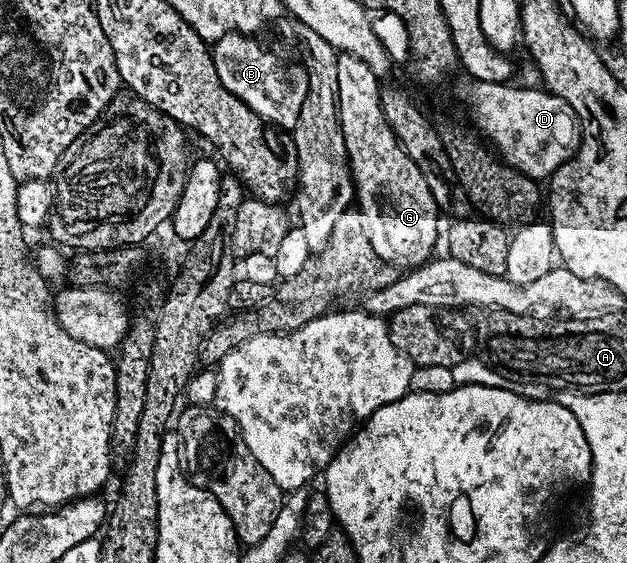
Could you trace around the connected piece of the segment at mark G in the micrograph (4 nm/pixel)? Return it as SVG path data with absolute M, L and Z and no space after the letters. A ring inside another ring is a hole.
M337 54L336 68L336 106L340 120L340 135L344 139L344 154L354 180L354 199L366 225L366 237L370 237L370 245L374 245L374 253L378 253L382 261L401 269L421 267L437 254L436 242L439 244L442 239L440 211L436 208L439 207L438 201L432 196L426 177L420 172L418 165L410 161L382 113L381 80L365 61L352 55Z

